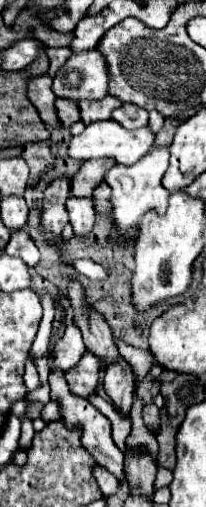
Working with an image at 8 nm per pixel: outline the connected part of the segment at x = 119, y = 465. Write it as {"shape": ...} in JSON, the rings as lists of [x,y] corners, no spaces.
{"shape":[[[50,355],[50,367],[52,367],[52,373],[50,373],[50,397],[52,399],[58,399],[62,403],[62,419],[66,421],[66,425],[82,425],[84,429],[84,435],[82,435],[82,445],[86,445],[86,449],[92,453],[92,457],[98,461],[98,465],[102,465],[104,469],[108,469],[114,477],[118,477],[120,483],[126,481],[126,467],[124,467],[124,453],[116,447],[114,439],[112,439],[112,427],[110,427],[110,421],[86,399],[82,397],[76,397],[70,393],[68,385],[66,385],[66,379],[64,379],[64,373],[60,369],[56,369],[52,365],[52,355]]]}

